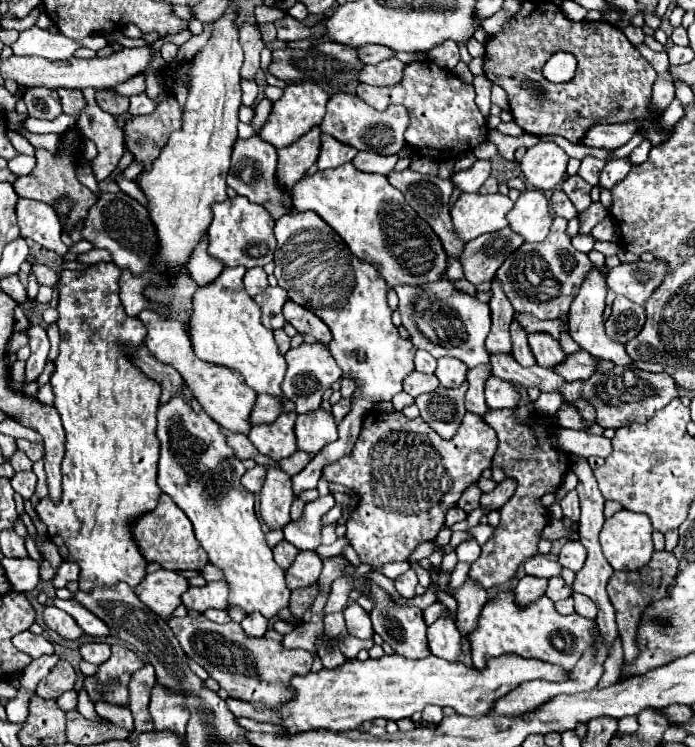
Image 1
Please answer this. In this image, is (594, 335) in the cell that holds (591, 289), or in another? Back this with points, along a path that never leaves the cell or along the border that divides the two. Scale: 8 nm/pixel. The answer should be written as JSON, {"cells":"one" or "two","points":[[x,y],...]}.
{"cells":"one","points":[[594,312]]}

